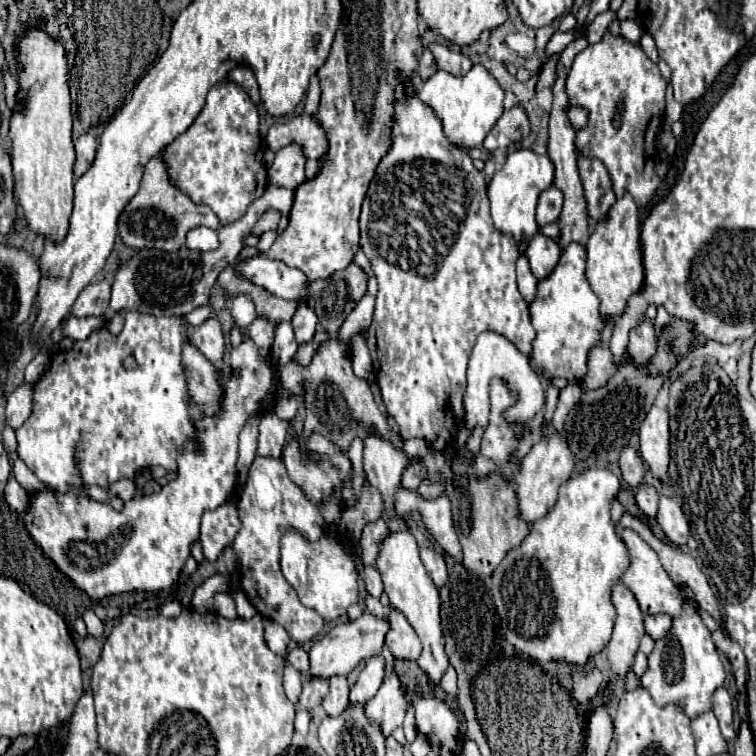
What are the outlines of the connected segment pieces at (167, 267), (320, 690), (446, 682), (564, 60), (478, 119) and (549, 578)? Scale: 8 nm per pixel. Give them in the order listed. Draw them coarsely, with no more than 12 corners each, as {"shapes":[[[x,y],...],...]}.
{"shapes":[[[269,184],[217,250],[137,250],[115,272],[111,308],[185,316],[209,302],[245,238],[289,216]],[[307,678],[299,704],[313,710],[329,692],[327,678]],[[449,666],[441,678],[441,688],[457,697],[457,673]],[[575,38],[557,64],[549,114],[553,184],[563,192],[561,248],[587,244],[589,214],[577,172],[575,128],[565,80],[587,38]],[[475,64],[417,90],[463,150],[483,146],[505,92]],[[589,468],[493,572],[505,640],[585,666],[629,566]]]}

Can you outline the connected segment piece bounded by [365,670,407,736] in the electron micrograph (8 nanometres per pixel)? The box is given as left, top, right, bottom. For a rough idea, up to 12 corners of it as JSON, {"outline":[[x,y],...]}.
{"outline":[[391,670],[365,704],[385,736],[403,724],[405,688]]}

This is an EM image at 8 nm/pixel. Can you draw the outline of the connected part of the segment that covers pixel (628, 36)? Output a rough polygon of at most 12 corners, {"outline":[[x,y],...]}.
{"outline":[[621,20],[621,36],[635,46],[643,36],[637,20]]}

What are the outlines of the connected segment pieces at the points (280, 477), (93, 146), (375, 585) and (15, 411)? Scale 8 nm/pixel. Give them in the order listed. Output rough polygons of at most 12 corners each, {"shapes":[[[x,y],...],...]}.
{"shapes":[[[253,460],[231,548],[241,590],[297,644],[325,622],[283,578],[279,540],[311,542],[321,512],[283,462]],[[93,134],[75,140],[75,178],[83,176],[97,152]],[[365,568],[367,592],[375,598],[383,594],[383,582],[375,568]],[[31,386],[7,400],[7,426],[17,430],[31,414]]]}

